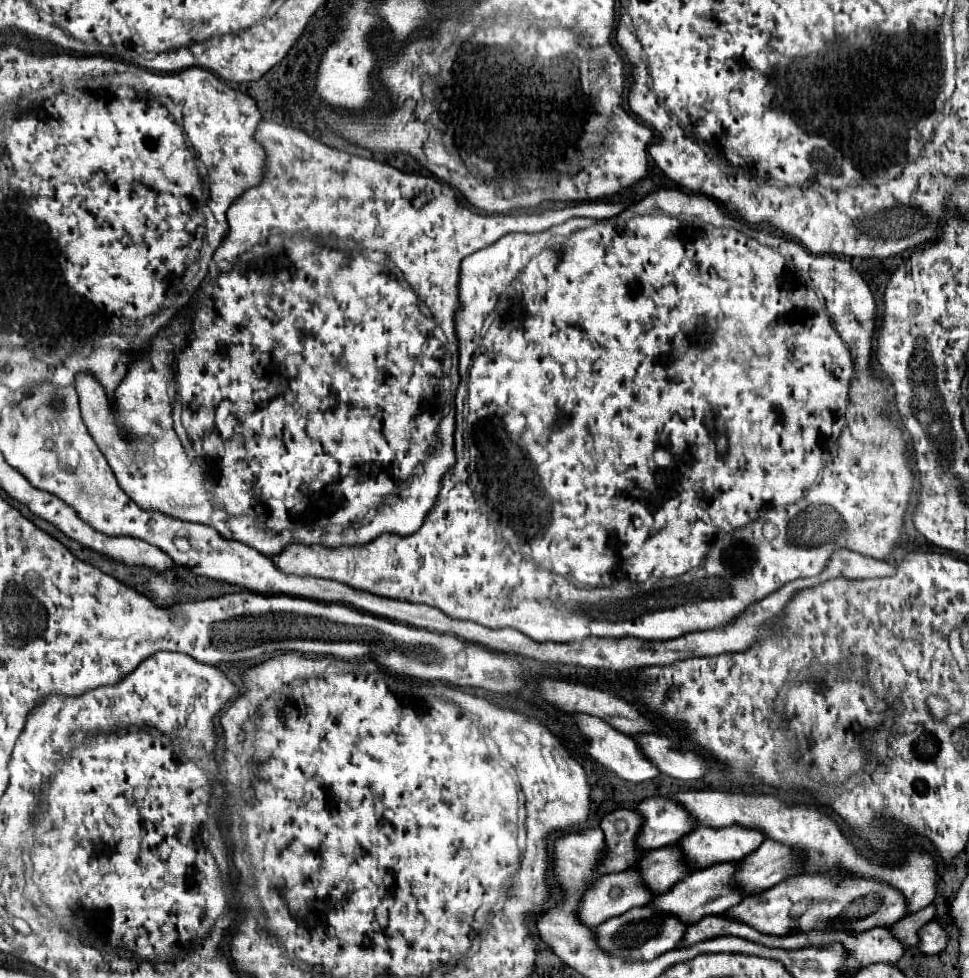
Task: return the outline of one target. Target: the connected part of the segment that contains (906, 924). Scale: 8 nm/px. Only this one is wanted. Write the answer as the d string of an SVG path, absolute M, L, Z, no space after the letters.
M931 904L931 906L923 908L923 910L917 910L917 912L905 916L903 920L895 922L895 924L891 926L891 930L893 930L893 934L895 934L905 946L917 946L917 944L919 944L919 930L921 930L927 922L933 920L935 912L937 912L937 908L935 908L935 904Z

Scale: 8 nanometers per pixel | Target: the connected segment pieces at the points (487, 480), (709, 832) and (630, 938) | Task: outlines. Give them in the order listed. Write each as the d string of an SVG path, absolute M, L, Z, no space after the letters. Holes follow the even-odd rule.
M657 190L657 192L653 192L653 194L648 194L648 195L647 195L647 196L646 196L646 197L645 197L645 198L643 198L643 199L642 199L642 200L640 200L640 201L638 201L638 202L635 202L635 203L634 203L634 204L631 204L631 205L630 205L630 206L629 206L629 207L628 207L628 208L627 208L627 210L624 210L624 211L623 211L623 212L621 212L621 214L619 214L619 215L618 215L618 216L615 216L615 218L611 218L611 220L599 220L599 221L594 221L594 222L593 222L593 219L590 219L590 218L588 218L588 219L589 219L589 220L591 220L591 221L589 221L589 226L587 226L587 228L579 228L579 229L583 229L583 230L577 230L577 232L569 232L569 222L565 222L565 224L561 224L561 226L555 226L555 228L551 228L551 230L545 230L545 232L540 232L540 233L535 233L535 234L507 234L507 236L503 236L503 238L501 238L501 240L499 240L499 242L495 242L495 244L491 244L491 246L489 246L489 248L483 248L483 250L479 250L479 252L475 252L475 254L471 254L471 256L467 256L467 258L465 258L465 260L463 260L463 262L461 262L461 276L459 276L459 308L457 308L457 314L455 314L455 334L457 334L457 342L459 342L459 343L458 343L458 351L459 351L459 363L458 363L458 370L459 370L459 374L460 374L460 383L459 383L459 385L458 385L458 388L457 388L457 390L456 390L456 395L455 395L455 400L454 400L454 404L455 404L455 411L456 411L456 415L455 415L455 420L456 420L456 428L455 428L455 433L454 433L454 450L455 450L455 454L456 454L456 460L455 460L455 464L453 464L453 466L451 466L451 470L449 470L449 472L447 472L447 476L443 476L443 482L441 482L441 494L439 494L439 496L437 496L437 500L435 500L435 508L431 508L431 510L429 510L429 514L427 514L427 518L425 518L425 522L423 522L423 526L421 526L421 528L419 528L419 530L417 530L417 532L415 532L415 534L411 534L411 536L399 536L399 534L381 534L381 536L379 536L379 538L375 538L375 542L367 542L367 546L357 546L357 548L355 548L355 546L341 546L341 548L339 548L339 550L331 550L331 548L327 548L327 546L303 546L303 544L289 544L289 546L287 546L287 548L285 548L285 550L283 550L283 552L281 552L281 554L275 554L275 556L269 556L269 558L271 558L271 562L275 562L275 566L279 566L279 570L287 570L287 572L289 572L289 574L303 574L303 576L315 576L315 578L327 578L327 580L335 580L335 582L345 582L345 584L347 584L347 586L355 586L355 588L357 588L357 590L363 590L363 592L369 592L369 594L377 594L377 596L381 596L381 598L395 598L395 600L405 600L405 602L419 602L419 604L427 604L427 606L435 606L435 608L439 608L439 610L443 610L443 612L445 612L445 614L447 614L447 616L449 616L449 618L459 618L459 620L471 620L471 622L479 622L479 624L481 624L481 626L491 626L491 628L515 628L515 630L519 630L519 632L523 632L523 634L527 634L527 636L529 636L529 638L533 638L533 640L537 640L537 642L545 642L545 640L553 640L553 642L571 642L571 640L581 640L581 638L585 638L585 636L611 636L611 638L619 638L619 636L635 636L635 638L641 638L641 640L671 640L671 638L679 638L679 636L683 636L683 634L687 634L687 632L699 632L699 630L713 630L713 628L719 628L719 626L727 626L727 622L733 622L733 620L735 620L735 618L737 618L737 616L739 616L739 614L743 614L743 610L747 610L747 606L751 606L751 602L759 602L759 600L763 600L763 598L765 598L765 596L767 596L767 594L773 594L773 592L775 592L775 590L779 590L779 588L781 588L781 586L783 586L783 584L787 584L787 582L791 582L791 580L797 580L797 578L807 578L807 576L815 576L815 574L821 574L821 570L823 570L823 566L827 566L827 558L831 558L831 554L833 554L833 552L835 552L835 550L837 550L837 548L849 548L849 550L853 550L853 552L859 552L859 554L863 554L863 556L871 556L871 558L877 558L877 560L885 560L885 558L887 558L887 556L889 556L889 554L891 554L891 552L893 552L893 548L895 548L895 546L897 546L897 542L899 542L899 538L901 538L901 534L903 534L903 518L905 518L905 512L907 512L907 506L909 506L909 496L911 496L911 490L913 490L913 480L915 480L915 474L913 474L913 470L911 470L911 466L909 466L909 456L907 456L907 442L905 442L905 438L903 438L903 432L901 432L901 430L899 430L899 428L897 428L897 424L895 424L895 420L893 420L893 418L891 418L891 416L889 416L889 414L887 414L887 412L885 412L885 408L887 408L887 402L889 402L889 392L887 392L887 386L885 386L885 382L883 382L883 380L881 380L881 378L877 378L877 376L873 376L873 370L871 370L871 350L873 350L873 334L875 334L875 320L877 320L877 304L875 304L875 298L873 298L873 294L871 294L871 290L869 290L869 286L867 286L867 282L865 282L865 280L863 280L863 278L861 278L861 274L859 274L859 272L857 272L857 270L855 270L855 268L853 268L853 266L851 266L851 264L849 264L849 262L847 262L847 260L841 260L841 258L833 258L833 256L832 256L832 255L824 255L824 256L822 256L822 255L815 255L815 254L812 254L812 253L810 253L810 252L808 252L808 251L807 251L807 250L806 250L806 249L805 249L805 248L804 248L804 247L803 247L803 246L801 246L801 245L800 245L800 244L799 244L799 243L797 243L797 242L794 242L794 241L791 241L791 240L786 240L786 239L784 239L784 240L780 240L780 239L779 239L779 240L778 240L778 235L777 235L777 234L776 234L776 233L774 233L774 232L773 232L773 231L771 231L771 230L769 230L769 229L768 229L768 228L762 228L762 227L759 227L759 230L757 230L757 228L758 228L758 227L757 227L757 226L753 226L753 227L756 227L756 228L753 228L753 234L755 234L755 238L753 238L753 237L751 237L751 236L748 236L748 235L747 235L747 234L744 234L744 233L743 233L743 232L745 232L745 230L743 230L743 224L745 224L745 222L741 222L741 220L737 220L737 218L733 218L733 216L729 216L729 214L727 214L727 212L725 212L725 210L723 210L723 208L721 208L721 206L719 206L719 204L717 204L717 202L713 202L713 200L711 200L711 198L707 198L707 196L699 196L699 194L685 194L685 192L681 192L681 190ZM661 210L663 210L663 212L665 212L665 214L673 214L673 216L681 216L681 214L683 214L683 216L693 216L693 218L671 218L671 216L665 216L665 214L664 214L664 213L663 213L663 212L661 212ZM489 312L491 312L491 326L483 326L483 318L485 318L485 322L487 322L487 316L489 316ZM843 414L845 414L845 419L846 419L846 424L847 424L847 426L846 426L846 427L845 427L845 428L843 428L843 434L841 434L841 438L839 438L839 450L837 450L837 456L835 456L835 458L833 458L833 460L831 460L831 466L827 466L827 470L823 470L823 474L821 474L821 478L819 478L819 482L817 482L817 484L815 484L815 486L811 486L811 484L813 484L813 482L815 482L815 478L817 478L817 474L819 474L819 472L821 472L821 468L823 468L823 466L825 466L825 462L827 462L827 456L829 456L829 452L831 452L831 444L833 444L833 442L835 442L835 434L833 434L833 432L835 432L835 428L837 428L837 424L841 424L841 420L843 420ZM827 518L831 518L831 526L835 526L835 530L831 530L831 534L829 534L829 536L827 536L827 538L823 538L823 542L817 542L817 544L811 544L811 542L809 542L809 546L807 546L807 538L811 538L811 526L815 526L815 530L823 530L823 522L827 522ZM765 522L771 522L771 524L773 524L773 526L775 526L775 528L777 528L777 530L775 530L775 536L773 536L773 540L769 540L769 538L765 538L765 534L763 534L763 524L765 524ZM571 542L577 542L577 550L575 550L575 548L573 548L573 546L571 546ZM719 558L723 558L723 560L725 560L725 562L723 562L723 578L719 578L719 574L721 574L721 564L719 564Z
M699 826L679 840L685 858L695 868L707 868L721 862L739 862L747 854L755 852L755 848L763 842L763 834L759 834L759 830L747 830L747 826Z
M643 906L643 908L627 910L625 914L609 918L607 922L599 924L595 928L595 936L597 936L599 946L613 956L623 956L623 958L633 958L633 960L653 960L669 950L675 950L679 942L683 940L687 926L689 926L687 922L681 922L673 914L665 914L651 906Z

